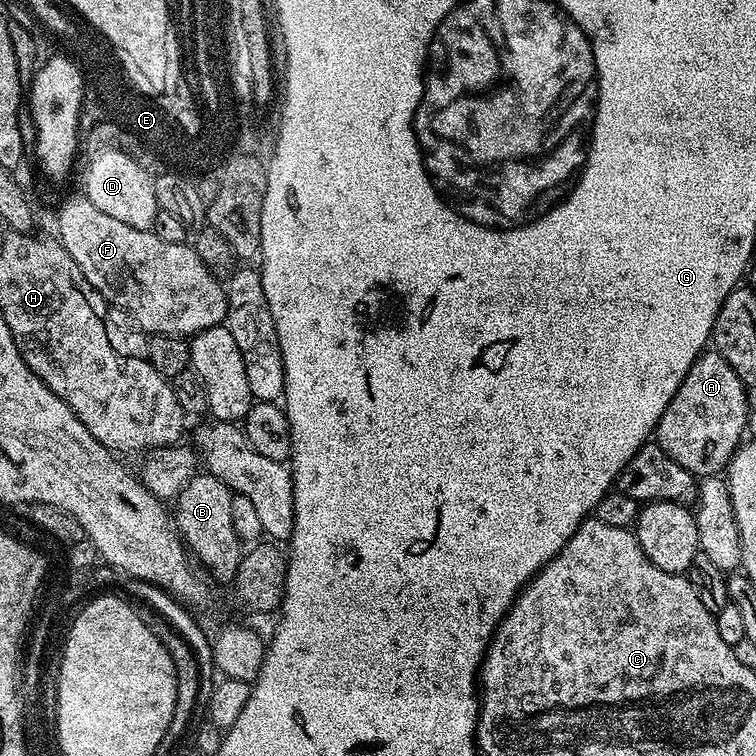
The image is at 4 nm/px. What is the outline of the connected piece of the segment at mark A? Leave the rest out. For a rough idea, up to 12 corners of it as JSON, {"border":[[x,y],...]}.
{"border":[[701,352],[655,443],[697,478],[723,473],[748,430],[734,366]]}

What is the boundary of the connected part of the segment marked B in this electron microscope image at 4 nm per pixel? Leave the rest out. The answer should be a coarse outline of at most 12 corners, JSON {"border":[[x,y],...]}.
{"border":[[197,474],[176,497],[189,553],[233,583],[242,541],[232,489]]}

